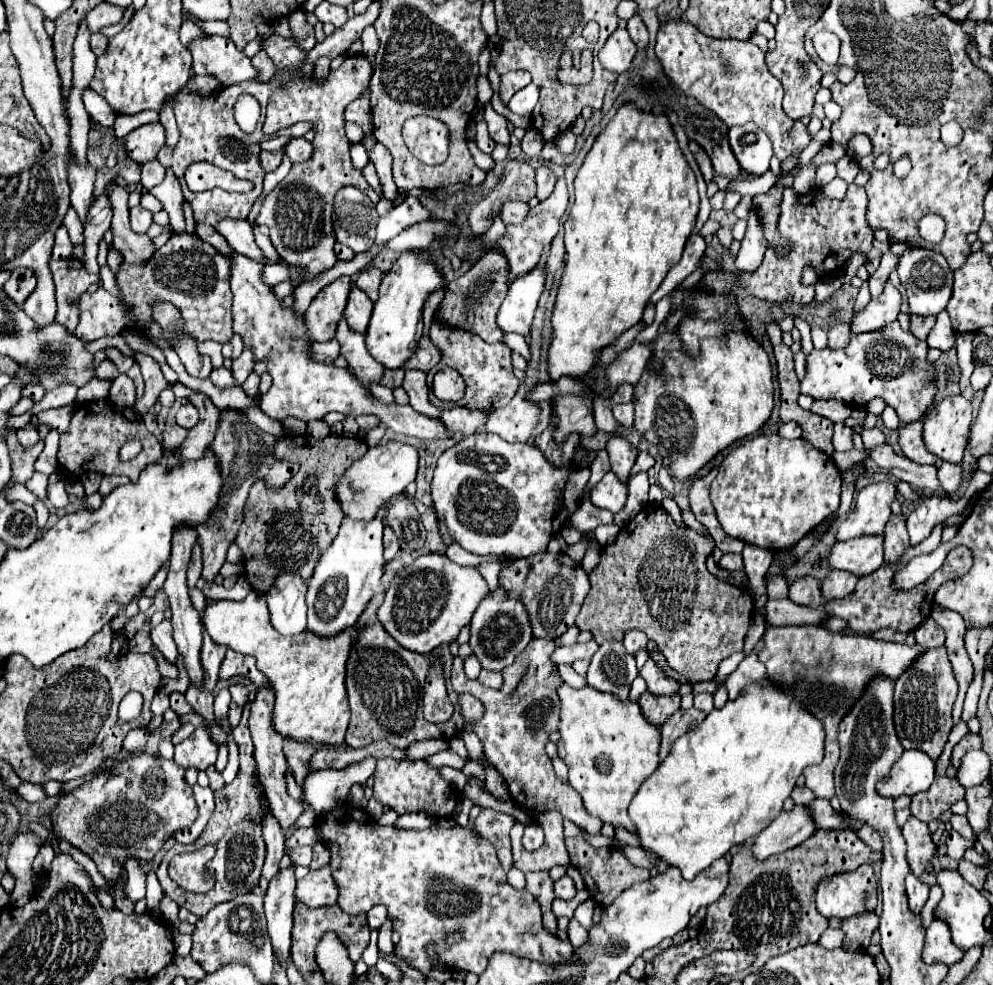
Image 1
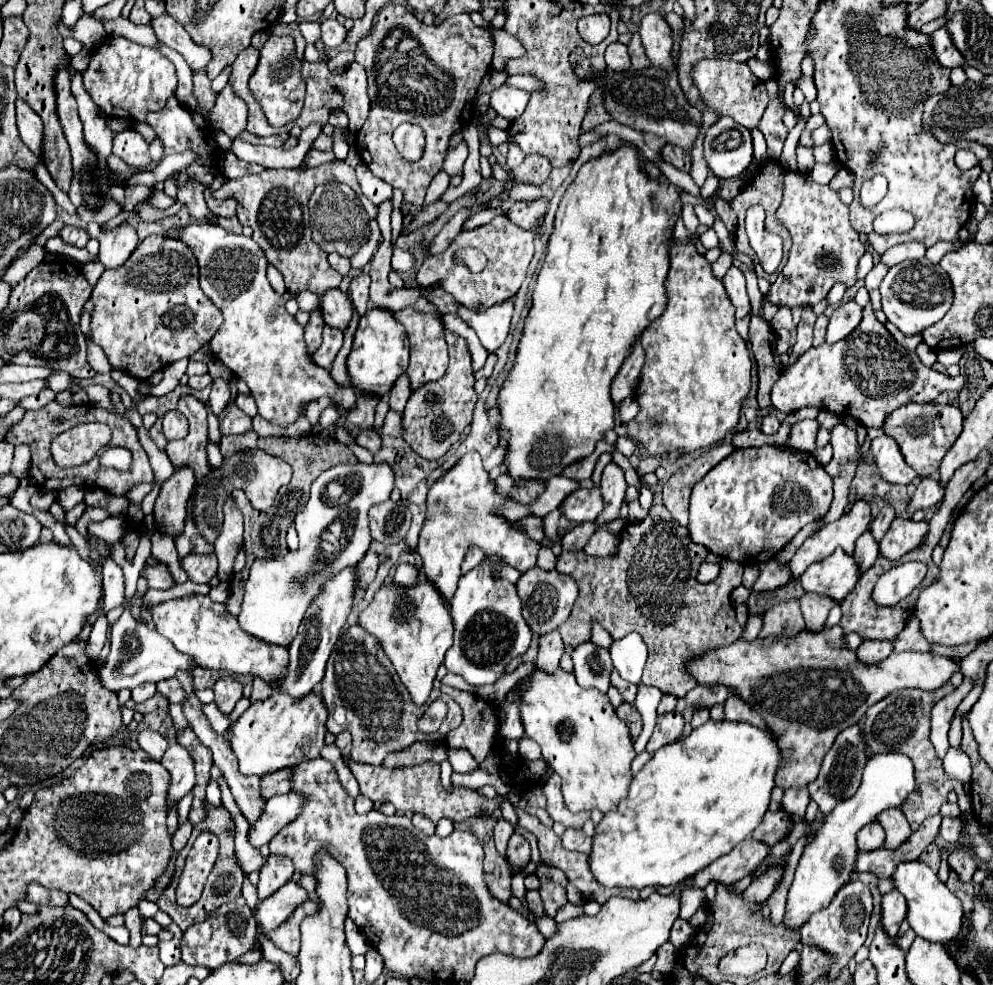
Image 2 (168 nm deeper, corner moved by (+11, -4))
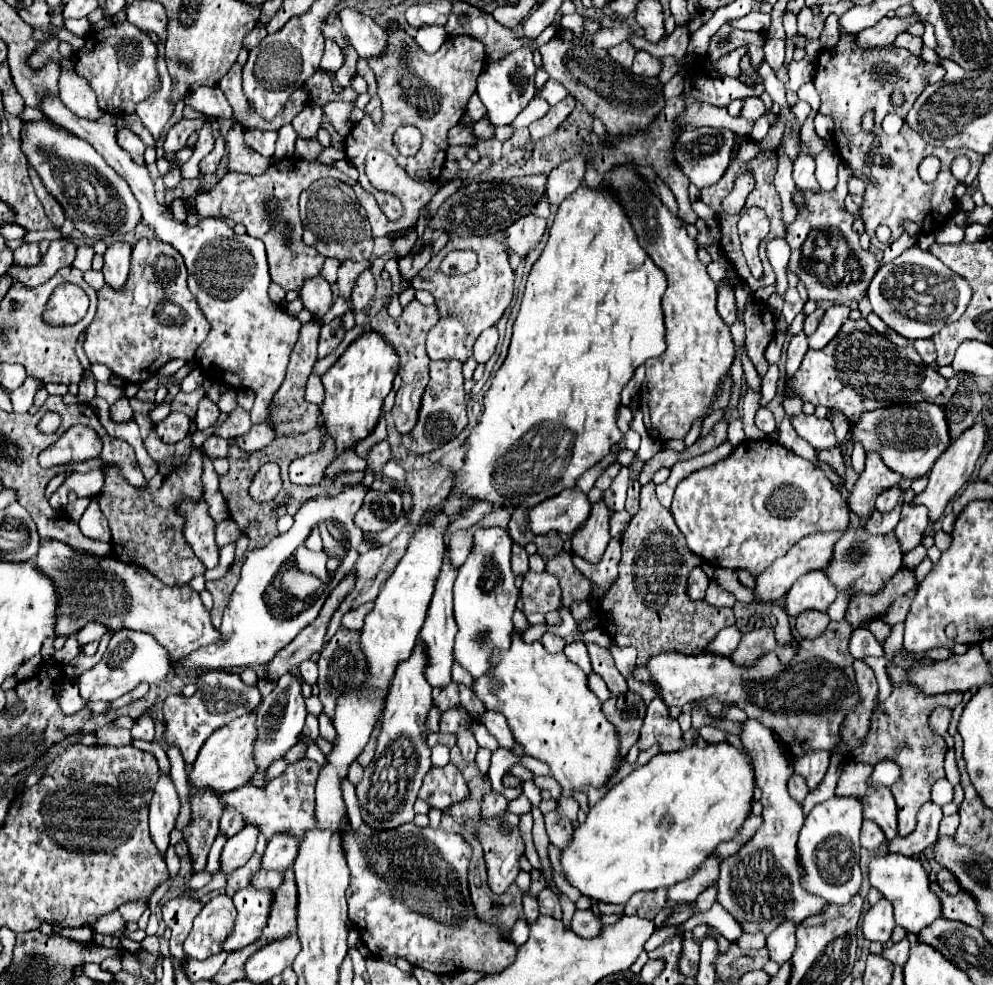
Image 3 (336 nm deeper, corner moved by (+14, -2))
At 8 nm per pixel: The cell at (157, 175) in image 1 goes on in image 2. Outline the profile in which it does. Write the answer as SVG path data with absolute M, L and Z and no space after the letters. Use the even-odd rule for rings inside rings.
M153 190L149 197L150 204L158 209L167 209L175 203L175 200L167 196L163 190Z

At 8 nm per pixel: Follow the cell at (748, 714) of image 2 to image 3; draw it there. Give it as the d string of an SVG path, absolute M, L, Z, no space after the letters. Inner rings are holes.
M756 720L742 724L742 744L752 754L756 786L762 790L762 826L756 834L720 864L720 878L716 882L718 896L716 902L728 910L744 932L764 932L766 936L784 920L800 924L812 914L822 914L826 910L826 900L808 894L800 884L800 860L798 860L798 834L804 826L802 804L796 802L788 790L786 782L794 774L790 758L784 752L780 738Z

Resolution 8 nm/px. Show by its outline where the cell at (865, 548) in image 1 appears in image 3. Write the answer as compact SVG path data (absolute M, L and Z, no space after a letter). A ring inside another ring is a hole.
M812 570L800 576L788 590L784 600L784 610L788 616L800 616L806 610L826 612L836 598L836 588L830 584L824 570Z

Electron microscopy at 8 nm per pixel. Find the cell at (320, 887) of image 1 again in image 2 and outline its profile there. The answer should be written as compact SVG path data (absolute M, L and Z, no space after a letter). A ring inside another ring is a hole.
M287 882L265 902L257 904L255 908L257 930L271 932L279 924L283 924L291 916L291 912L295 912L295 908L303 904L303 900L309 900L307 890L295 882Z

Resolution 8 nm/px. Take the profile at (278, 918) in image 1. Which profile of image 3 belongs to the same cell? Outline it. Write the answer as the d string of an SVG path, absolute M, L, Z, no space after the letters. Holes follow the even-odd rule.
M278 834L268 840L262 868L264 870L286 870L298 854L298 842L290 834Z

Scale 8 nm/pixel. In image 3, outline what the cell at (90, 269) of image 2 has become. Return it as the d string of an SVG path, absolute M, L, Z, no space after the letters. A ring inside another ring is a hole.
M88 270L88 272L84 272L83 278L88 282L88 286L94 288L94 290L100 290L100 288L104 286L104 276L102 276L102 272Z

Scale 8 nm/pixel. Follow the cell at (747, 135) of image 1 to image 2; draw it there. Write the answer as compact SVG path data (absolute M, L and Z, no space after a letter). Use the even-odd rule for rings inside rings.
M727 116L709 126L703 146L709 170L717 178L739 176L753 162L751 132Z

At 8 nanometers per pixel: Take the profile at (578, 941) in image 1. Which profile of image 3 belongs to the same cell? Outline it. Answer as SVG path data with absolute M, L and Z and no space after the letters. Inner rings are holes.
M524 892L524 898L522 898L522 904L524 904L524 916L528 922L534 922L538 918L538 898L532 896L530 892Z

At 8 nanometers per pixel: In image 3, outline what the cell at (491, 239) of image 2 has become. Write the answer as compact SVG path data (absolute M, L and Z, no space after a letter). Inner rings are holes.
M496 232L490 236L468 236L454 238L448 242L438 254L430 258L430 262L418 272L418 276L410 282L416 290L428 290L434 296L440 320L434 328L430 328L426 338L426 354L430 360L460 360L466 362L472 356L472 346L482 330L492 328L508 304L512 302L512 286L514 286L514 270L508 262L508 252L504 246L504 234ZM448 250L472 250L478 254L478 266L462 276L446 276L440 272L440 262L446 258Z

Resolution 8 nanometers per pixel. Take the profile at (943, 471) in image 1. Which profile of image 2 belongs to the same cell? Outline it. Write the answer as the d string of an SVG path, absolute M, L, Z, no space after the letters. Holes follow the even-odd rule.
M923 478L915 490L915 496L909 502L909 518L919 508L935 506L943 500L943 486L935 478Z

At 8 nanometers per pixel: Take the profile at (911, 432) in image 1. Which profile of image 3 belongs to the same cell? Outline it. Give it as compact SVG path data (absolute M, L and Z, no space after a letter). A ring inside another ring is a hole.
M870 452L866 456L866 468L860 474L856 486L852 488L852 492L848 496L850 512L854 512L860 518L868 518L874 510L874 502L876 502L878 494L892 488L900 480L902 480L900 474L894 474L892 470L888 470L884 466L882 458L874 452Z

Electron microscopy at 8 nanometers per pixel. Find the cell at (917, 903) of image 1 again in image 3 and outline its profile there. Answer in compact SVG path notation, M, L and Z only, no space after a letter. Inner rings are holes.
M882 898L868 910L868 914L864 914L862 934L870 942L888 942L894 926L896 924L892 918L892 904Z

